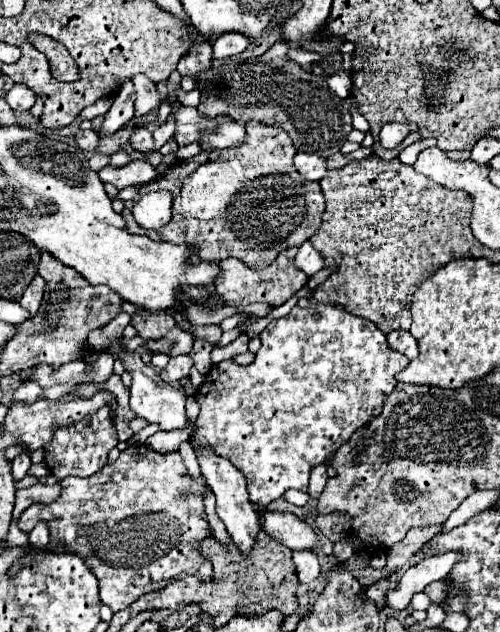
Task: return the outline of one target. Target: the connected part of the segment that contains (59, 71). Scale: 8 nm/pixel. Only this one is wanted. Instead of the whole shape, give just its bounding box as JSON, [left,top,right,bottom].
[30,33,80,81]

